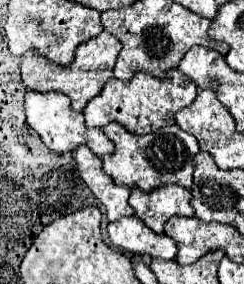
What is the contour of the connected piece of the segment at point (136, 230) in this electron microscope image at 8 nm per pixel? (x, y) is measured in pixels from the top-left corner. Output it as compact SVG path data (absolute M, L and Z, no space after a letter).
M136 215L108 223L108 237L112 245L130 253L150 255L156 259L174 259L176 255L176 243L166 235L152 233Z

